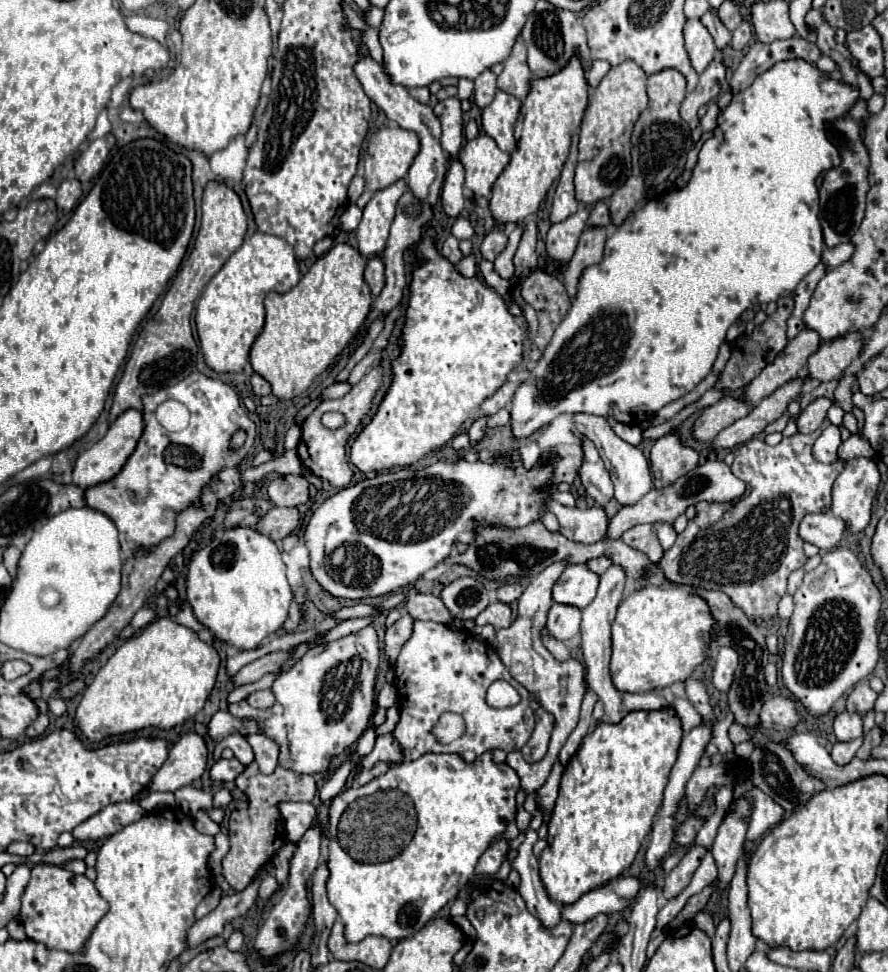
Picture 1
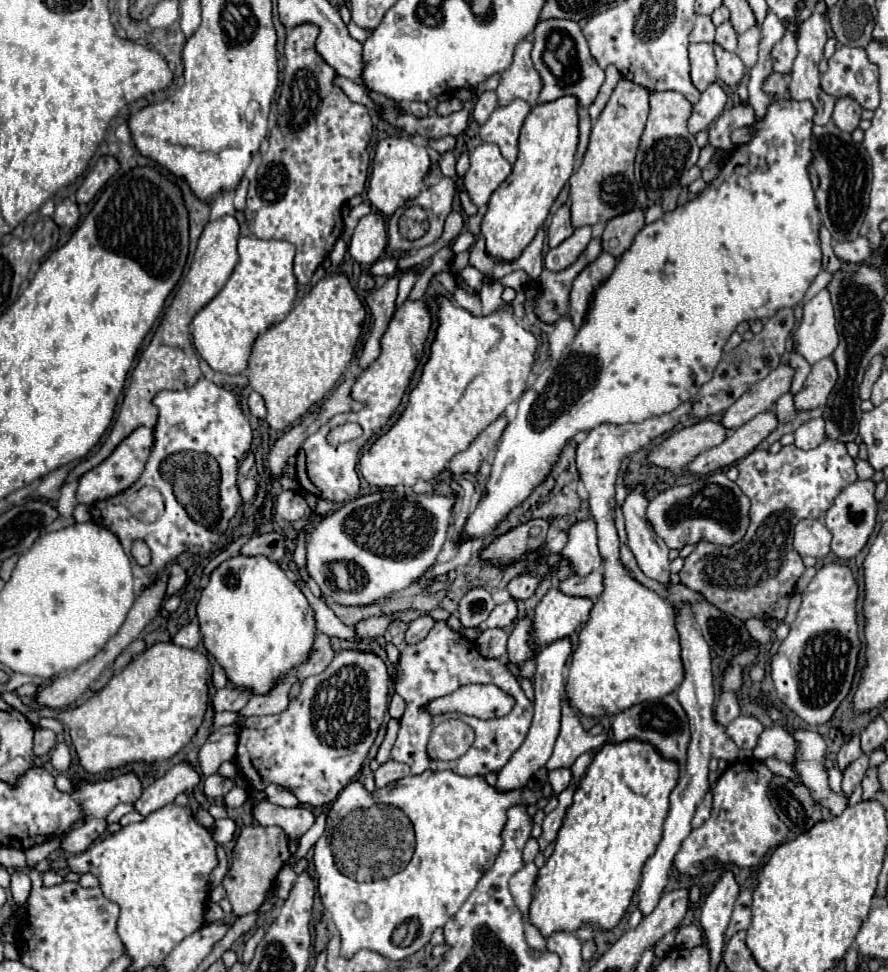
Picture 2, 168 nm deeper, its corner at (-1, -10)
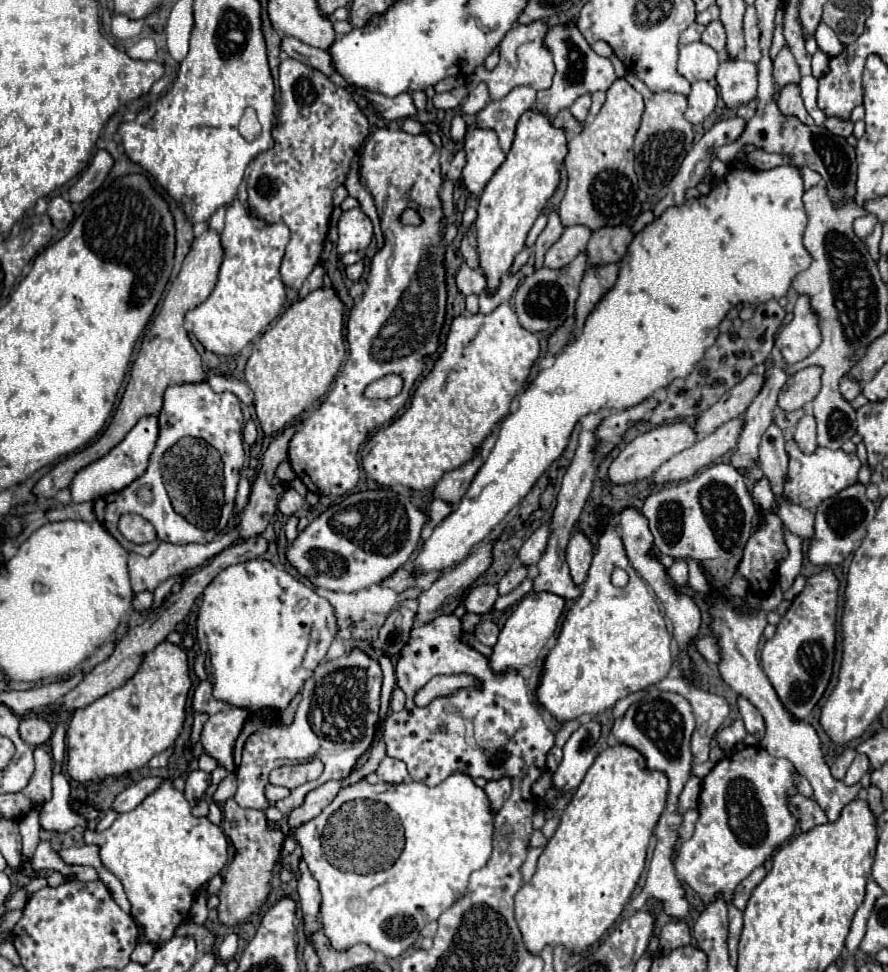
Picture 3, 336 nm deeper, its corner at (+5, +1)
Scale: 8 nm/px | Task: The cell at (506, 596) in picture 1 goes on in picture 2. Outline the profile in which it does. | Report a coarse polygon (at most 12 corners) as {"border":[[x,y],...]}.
{"border":[[525,572],[509,582],[515,600],[533,596],[539,576]]}

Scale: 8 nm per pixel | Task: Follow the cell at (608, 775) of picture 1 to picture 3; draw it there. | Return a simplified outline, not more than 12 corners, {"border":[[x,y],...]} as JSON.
{"border":[[607,747],[515,895],[531,953],[581,953],[645,867],[669,779]]}

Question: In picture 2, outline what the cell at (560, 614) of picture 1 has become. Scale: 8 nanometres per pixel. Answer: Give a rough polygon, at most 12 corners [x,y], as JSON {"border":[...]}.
{"border":[[569,638],[537,656],[535,714],[495,788],[523,788],[559,736]]}

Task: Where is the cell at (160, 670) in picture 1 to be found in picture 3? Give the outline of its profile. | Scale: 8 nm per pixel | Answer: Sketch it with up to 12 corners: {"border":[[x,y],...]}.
{"border":[[187,651],[145,653],[73,711],[69,775],[145,767],[185,723]]}

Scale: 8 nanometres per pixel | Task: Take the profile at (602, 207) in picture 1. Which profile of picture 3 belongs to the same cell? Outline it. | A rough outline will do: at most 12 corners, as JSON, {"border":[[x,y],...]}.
{"border":[[587,257],[541,267],[515,291],[527,331],[563,325],[575,311]]}

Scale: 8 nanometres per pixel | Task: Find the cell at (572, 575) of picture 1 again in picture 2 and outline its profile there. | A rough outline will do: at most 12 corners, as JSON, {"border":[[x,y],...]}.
{"border":[[553,586],[531,616],[535,656],[587,620],[591,600]]}

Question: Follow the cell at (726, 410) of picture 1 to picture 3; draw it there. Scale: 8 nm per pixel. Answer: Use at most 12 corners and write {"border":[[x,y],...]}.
{"border":[[687,421],[637,435],[609,467],[613,483],[651,477],[699,439]]}

